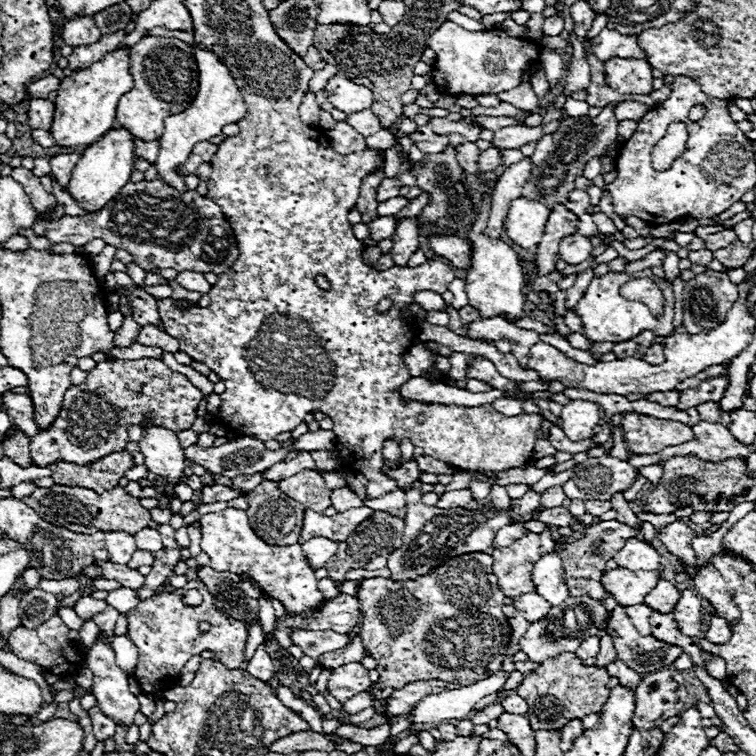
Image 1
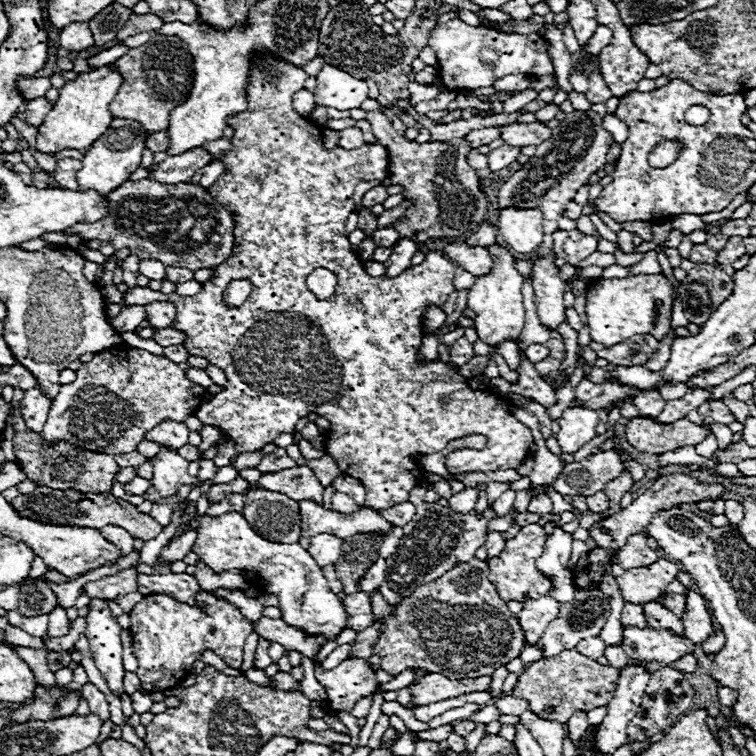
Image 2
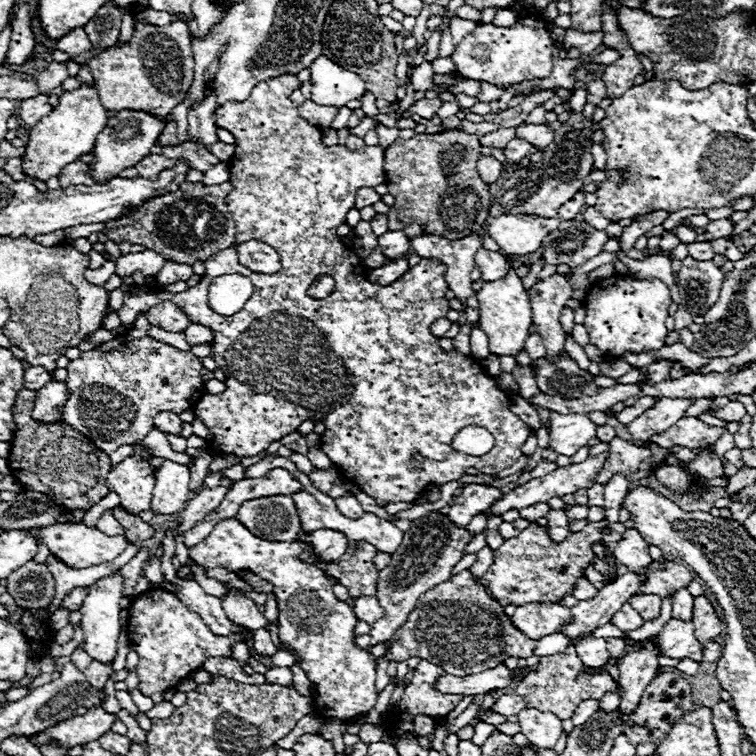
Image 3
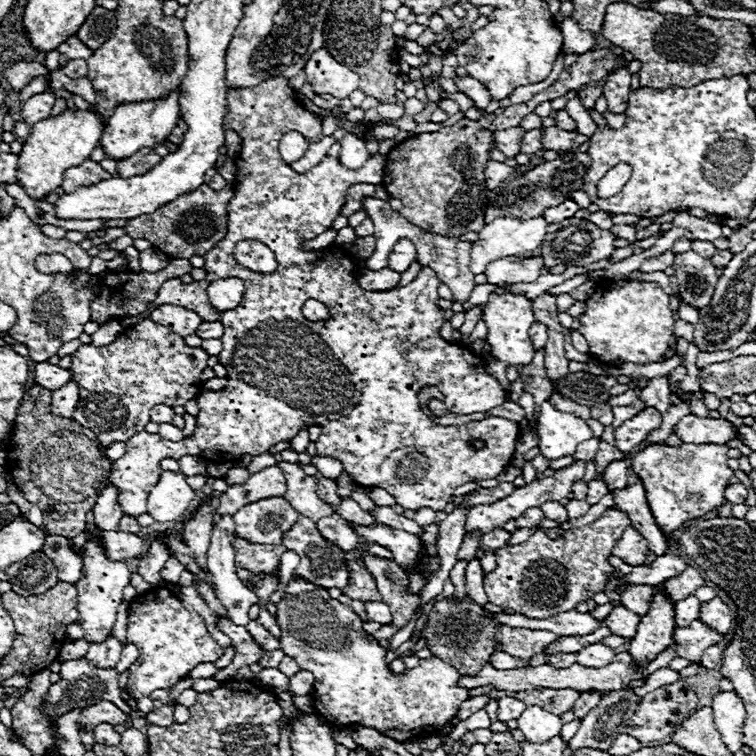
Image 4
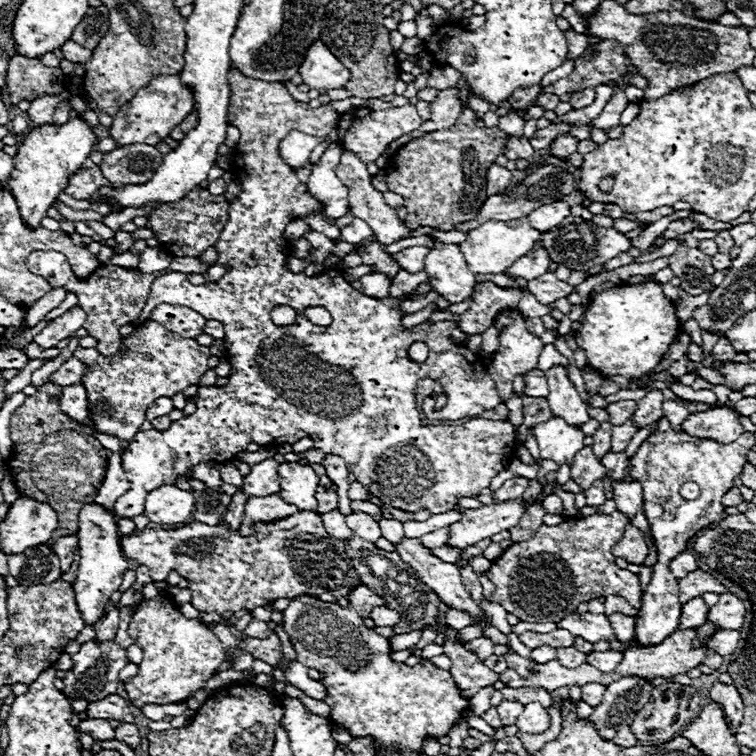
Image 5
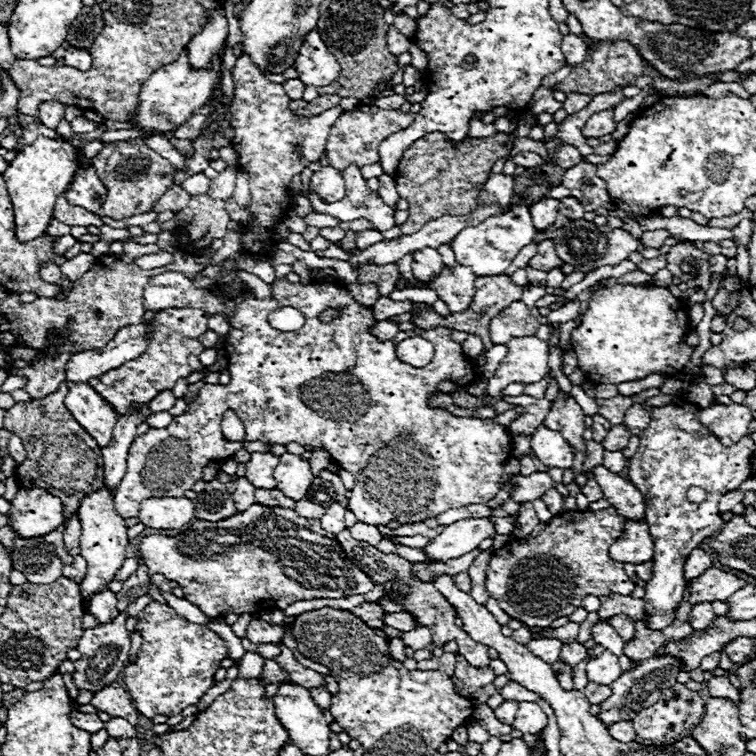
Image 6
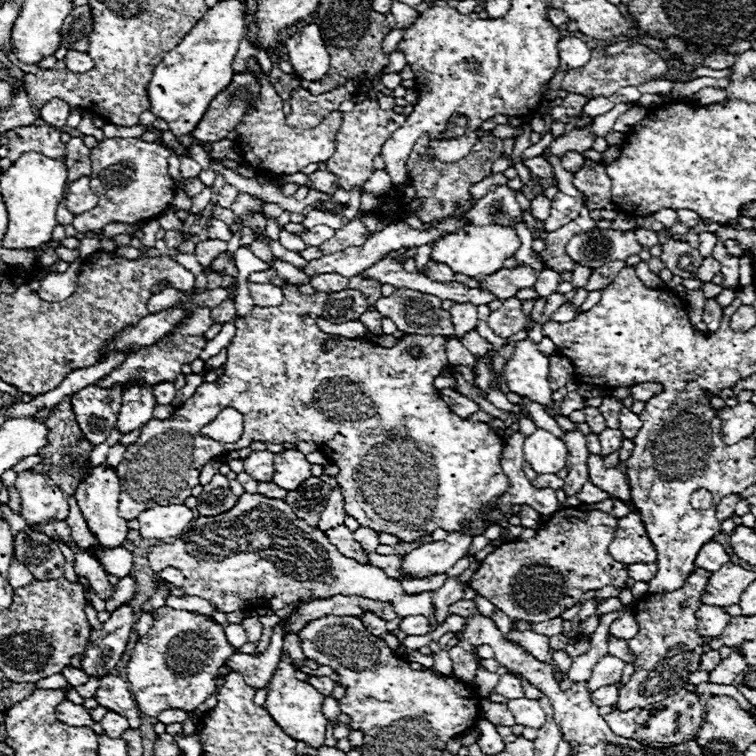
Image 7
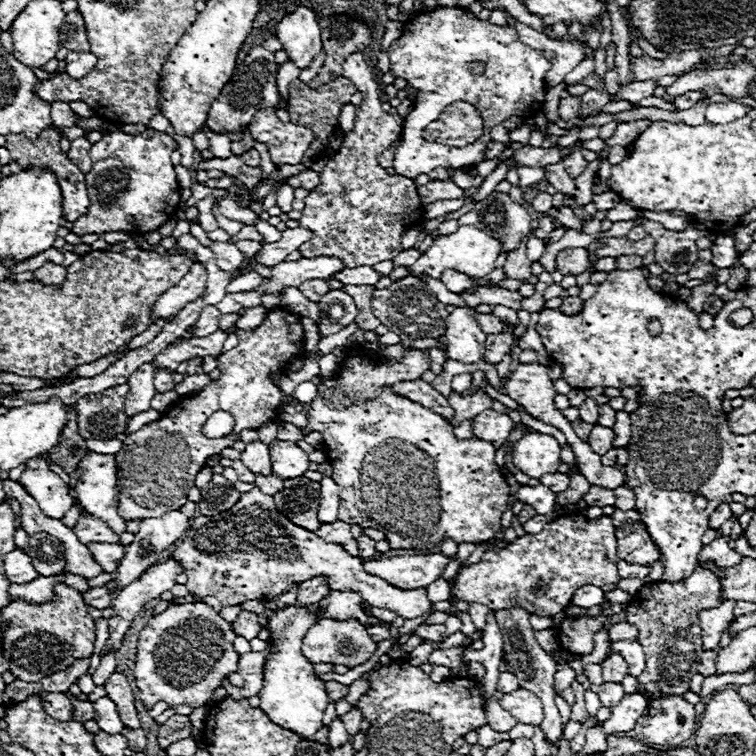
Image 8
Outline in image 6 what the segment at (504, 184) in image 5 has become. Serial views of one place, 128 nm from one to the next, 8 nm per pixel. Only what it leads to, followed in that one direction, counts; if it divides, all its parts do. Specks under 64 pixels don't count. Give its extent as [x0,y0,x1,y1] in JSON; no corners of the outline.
[478,174,514,208]

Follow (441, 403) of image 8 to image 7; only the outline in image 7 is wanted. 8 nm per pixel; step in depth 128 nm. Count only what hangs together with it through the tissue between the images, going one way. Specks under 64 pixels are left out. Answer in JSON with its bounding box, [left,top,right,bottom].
[438,388,478,418]

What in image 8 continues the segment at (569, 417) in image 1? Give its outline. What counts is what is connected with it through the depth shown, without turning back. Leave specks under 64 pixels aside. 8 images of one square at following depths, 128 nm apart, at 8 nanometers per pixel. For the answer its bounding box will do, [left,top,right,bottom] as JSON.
[512,432,560,480]

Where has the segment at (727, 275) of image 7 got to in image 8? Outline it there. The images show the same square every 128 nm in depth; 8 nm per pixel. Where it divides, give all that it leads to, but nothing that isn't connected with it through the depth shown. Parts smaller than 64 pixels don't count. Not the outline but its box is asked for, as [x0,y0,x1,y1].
[712,236,738,268]

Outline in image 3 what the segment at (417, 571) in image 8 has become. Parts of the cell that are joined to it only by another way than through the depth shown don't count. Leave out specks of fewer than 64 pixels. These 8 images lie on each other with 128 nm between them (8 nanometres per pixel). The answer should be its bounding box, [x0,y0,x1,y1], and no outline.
[484,452,606,516]

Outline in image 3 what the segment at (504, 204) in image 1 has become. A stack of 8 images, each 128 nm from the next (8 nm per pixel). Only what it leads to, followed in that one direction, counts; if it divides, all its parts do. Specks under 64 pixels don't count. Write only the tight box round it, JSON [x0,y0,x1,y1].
[412,234,482,316]

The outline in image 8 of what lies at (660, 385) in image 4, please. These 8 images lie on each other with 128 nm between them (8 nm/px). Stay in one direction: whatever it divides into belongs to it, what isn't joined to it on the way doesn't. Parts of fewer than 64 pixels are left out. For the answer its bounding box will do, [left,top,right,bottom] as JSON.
[612,410,630,448]

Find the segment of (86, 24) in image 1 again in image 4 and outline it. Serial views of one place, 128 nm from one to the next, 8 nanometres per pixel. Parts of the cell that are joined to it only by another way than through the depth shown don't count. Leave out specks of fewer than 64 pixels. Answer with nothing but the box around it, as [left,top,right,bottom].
[56,36,92,60]

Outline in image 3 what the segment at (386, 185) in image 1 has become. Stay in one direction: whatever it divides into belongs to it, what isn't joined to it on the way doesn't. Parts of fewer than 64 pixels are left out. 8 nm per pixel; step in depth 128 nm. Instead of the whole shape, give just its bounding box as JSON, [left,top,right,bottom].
[356,188,380,210]

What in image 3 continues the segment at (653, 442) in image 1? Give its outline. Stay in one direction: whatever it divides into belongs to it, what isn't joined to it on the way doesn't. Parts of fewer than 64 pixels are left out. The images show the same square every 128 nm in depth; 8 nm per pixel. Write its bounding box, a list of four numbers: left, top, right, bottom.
[650,416,724,448]

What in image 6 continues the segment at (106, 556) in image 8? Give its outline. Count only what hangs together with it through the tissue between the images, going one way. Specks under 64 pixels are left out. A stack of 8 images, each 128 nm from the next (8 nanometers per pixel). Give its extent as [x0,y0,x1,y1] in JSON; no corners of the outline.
[116,558,140,580]

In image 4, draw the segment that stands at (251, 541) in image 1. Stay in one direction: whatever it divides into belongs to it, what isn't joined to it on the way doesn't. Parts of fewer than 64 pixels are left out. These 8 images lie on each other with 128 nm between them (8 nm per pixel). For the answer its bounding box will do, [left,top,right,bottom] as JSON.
[234,536,468,734]

